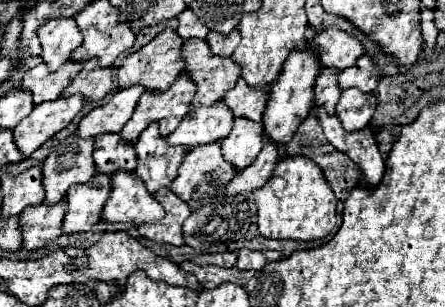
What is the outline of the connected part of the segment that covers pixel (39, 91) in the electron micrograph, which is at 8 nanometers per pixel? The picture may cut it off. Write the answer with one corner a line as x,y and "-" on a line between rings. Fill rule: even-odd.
65,62
65,66
61,66
57,72
49,72
45,64
35,66
33,70
27,70
21,82
21,90
31,92
33,96
33,104
43,104
49,100
57,100
63,92
65,86
69,86
69,82
73,82
73,78
81,72
83,64
77,62

